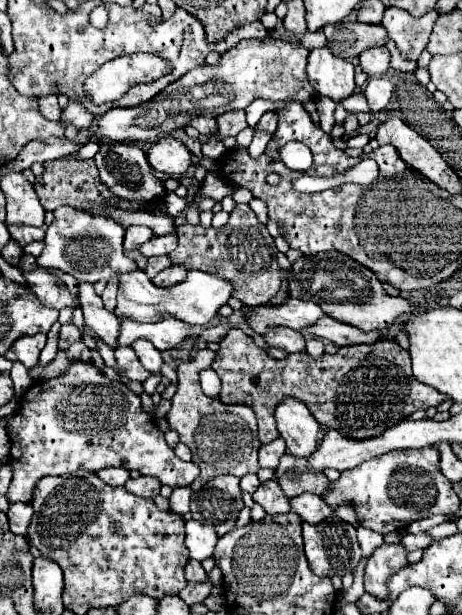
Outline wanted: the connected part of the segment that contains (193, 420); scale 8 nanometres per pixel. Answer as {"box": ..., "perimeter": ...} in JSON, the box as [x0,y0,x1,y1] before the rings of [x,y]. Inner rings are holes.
{"box":[166,349,260,491],"perimeter":[[[202,349],[192,361],[178,365],[178,391],[172,397],[172,407],[166,415],[168,425],[178,431],[180,441],[192,451],[192,461],[200,467],[200,477],[190,485],[194,491],[202,489],[212,477],[222,473],[236,477],[242,477],[246,473],[258,473],[260,441],[256,435],[254,411],[246,405],[224,405],[218,399],[206,397],[200,389],[200,371],[208,369],[212,361],[214,351]]]}

